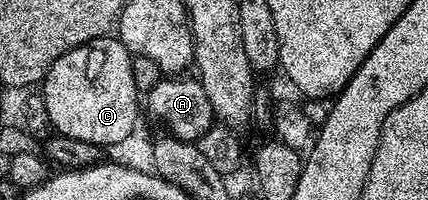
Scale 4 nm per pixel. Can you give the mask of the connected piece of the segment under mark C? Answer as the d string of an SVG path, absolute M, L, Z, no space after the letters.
M117 37L86 42L52 64L40 86L50 125L57 133L99 148L118 146L134 130L140 114L140 91L132 80L131 53Z

